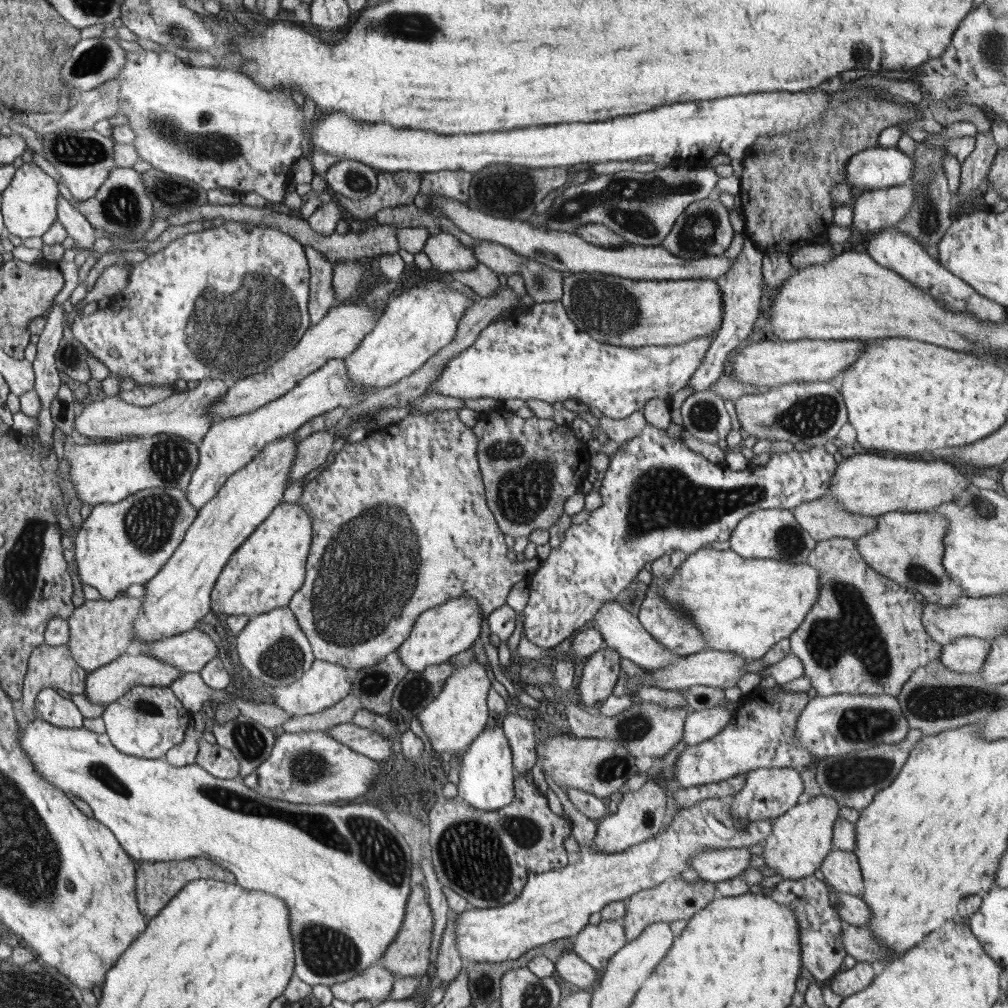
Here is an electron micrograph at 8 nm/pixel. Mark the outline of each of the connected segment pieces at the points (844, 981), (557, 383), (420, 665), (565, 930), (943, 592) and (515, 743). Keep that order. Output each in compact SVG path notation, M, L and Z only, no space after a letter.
M858 961L854 968L842 968L830 979L832 992L841 997L850 997L859 990L864 990L874 979L874 970L868 962Z
M561 301L534 303L518 316L506 316L488 325L475 339L475 344L462 350L459 356L448 360L440 378L432 382L428 395L465 398L495 398L503 403L512 398L538 399L547 403L563 402L568 398L598 408L611 419L623 419L636 410L642 411L652 398L668 400L688 384L694 370L701 365L713 338L696 337L691 341L670 346L643 346L638 348L599 343L572 322Z
M452 599L424 612L415 622L411 636L396 651L410 672L423 672L426 666L442 664L451 656L472 648L475 640L483 634L484 620L487 620L487 616L474 600Z
M544 775L548 787L562 803L564 816L573 824L572 838L579 844L580 860L563 869L531 875L520 896L507 905L496 908L472 907L458 913L455 942L457 952L464 961L502 963L517 960L524 953L548 942L574 938L588 926L591 914L611 902L625 901L641 890L677 878L691 865L691 858L696 853L710 848L749 848L760 840L765 842L775 832L774 818L746 822L739 827L727 799L702 799L691 806L684 805L682 810L675 812L674 820L656 838L648 838L624 852L606 854L598 852L594 846L594 837L599 832L594 821L574 807L565 789L552 782L550 776Z
M892 512L882 514L875 520L877 526L872 530L871 534L866 534L862 538L855 540L856 550L860 552L860 556L864 558L864 562L868 562L868 566L872 566L872 570L884 574L886 578L890 578L901 586L913 591L918 591L926 602L930 604L940 604L941 606L951 606L962 596L963 591L960 585L956 585L954 580L948 576L944 566L942 566L942 557L944 557L944 536L948 527L947 521L936 512Z
M517 713L508 714L502 723L503 730L506 732L515 754L516 779L520 775L525 777L537 762L537 743L532 725L532 722Z

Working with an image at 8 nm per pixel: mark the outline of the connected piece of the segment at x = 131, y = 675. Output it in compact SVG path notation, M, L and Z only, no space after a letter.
M135 651L126 652L123 656L88 673L87 689L84 693L88 699L100 703L100 705L112 704L119 700L133 686L171 686L176 678L180 678L185 672L164 661L160 661L148 655L142 655Z

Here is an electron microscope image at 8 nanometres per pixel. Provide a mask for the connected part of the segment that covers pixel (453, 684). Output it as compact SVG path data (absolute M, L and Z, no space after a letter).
M476 660L456 667L450 677L446 678L442 691L417 716L435 751L455 753L459 750L468 750L473 744L472 740L478 738L488 720L486 698L490 686L492 684L486 676L484 665Z

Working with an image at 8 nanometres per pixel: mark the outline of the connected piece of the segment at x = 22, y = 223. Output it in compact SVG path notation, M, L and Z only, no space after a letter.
M34 162L23 163L15 169L10 185L1 193L5 227L10 234L21 239L32 238L32 236L41 237L50 229L52 223L56 222L58 186L56 186L55 179L46 174Z

